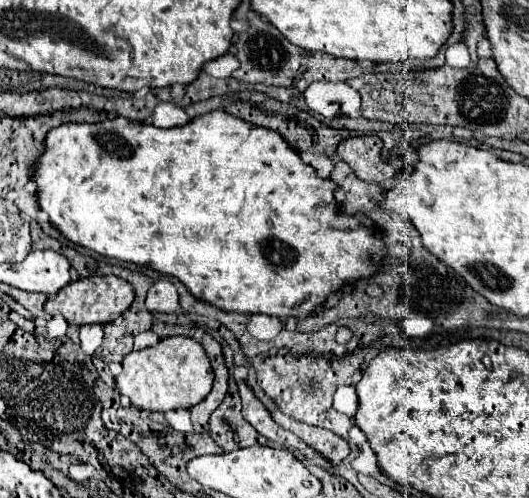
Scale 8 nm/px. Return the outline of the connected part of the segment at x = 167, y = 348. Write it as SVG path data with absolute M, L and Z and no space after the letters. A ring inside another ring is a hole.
M171 336L171 338L159 340L159 344L151 348L129 352L123 358L123 372L115 378L119 392L129 396L135 408L151 410L151 412L191 408L211 392L213 368L199 342L187 336ZM185 390L187 390L187 396L185 396Z

